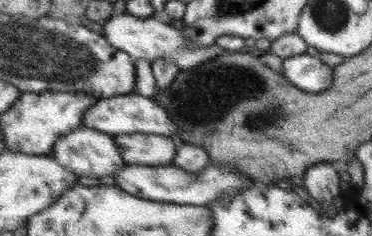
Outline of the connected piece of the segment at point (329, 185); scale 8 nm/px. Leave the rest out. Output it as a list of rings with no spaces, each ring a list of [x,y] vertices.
[[[325,161],[308,167],[301,178],[307,192],[323,206],[339,196],[340,180],[339,171],[335,165]]]

